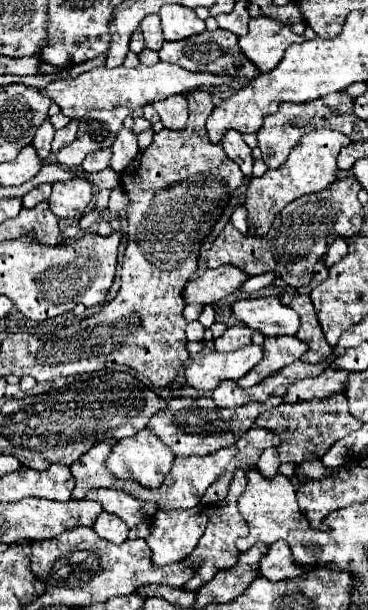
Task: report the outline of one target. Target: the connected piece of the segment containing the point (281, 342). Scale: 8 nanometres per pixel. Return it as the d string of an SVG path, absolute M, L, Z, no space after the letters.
M278 336L278 338L266 338L262 344L262 362L258 362L258 366L254 366L254 370L250 370L246 376L242 376L236 384L240 388L250 388L258 382L262 382L264 378L268 378L270 374L278 372L280 368L300 360L300 356L308 350L308 346L298 340L296 336Z

